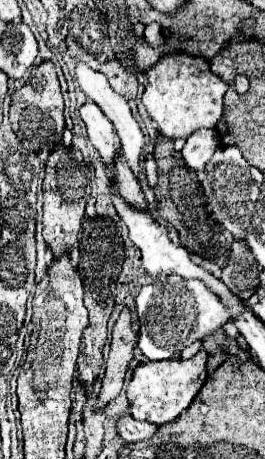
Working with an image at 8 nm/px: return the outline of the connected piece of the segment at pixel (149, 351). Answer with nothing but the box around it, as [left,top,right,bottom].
[135,274,231,360]

